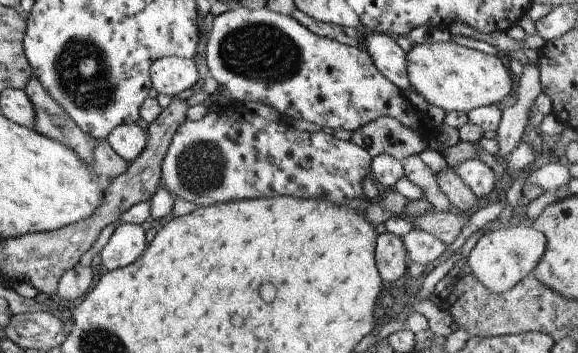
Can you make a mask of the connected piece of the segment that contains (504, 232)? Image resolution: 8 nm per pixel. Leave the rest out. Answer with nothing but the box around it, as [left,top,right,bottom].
[466,223,546,294]

